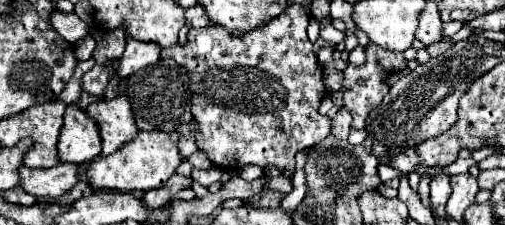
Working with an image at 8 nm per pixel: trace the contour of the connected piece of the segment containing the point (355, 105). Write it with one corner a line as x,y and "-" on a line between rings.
368,43
366,47
366,63
356,67
356,65
348,65
344,69
344,81
342,81
342,93
344,93
344,109
352,115
352,129
364,129
366,127
366,117
370,115
372,109
376,109
384,95
390,91
388,85
388,77
394,73
400,73
406,69
408,59
404,57
404,53
398,51
390,51
390,49
382,49
374,43

